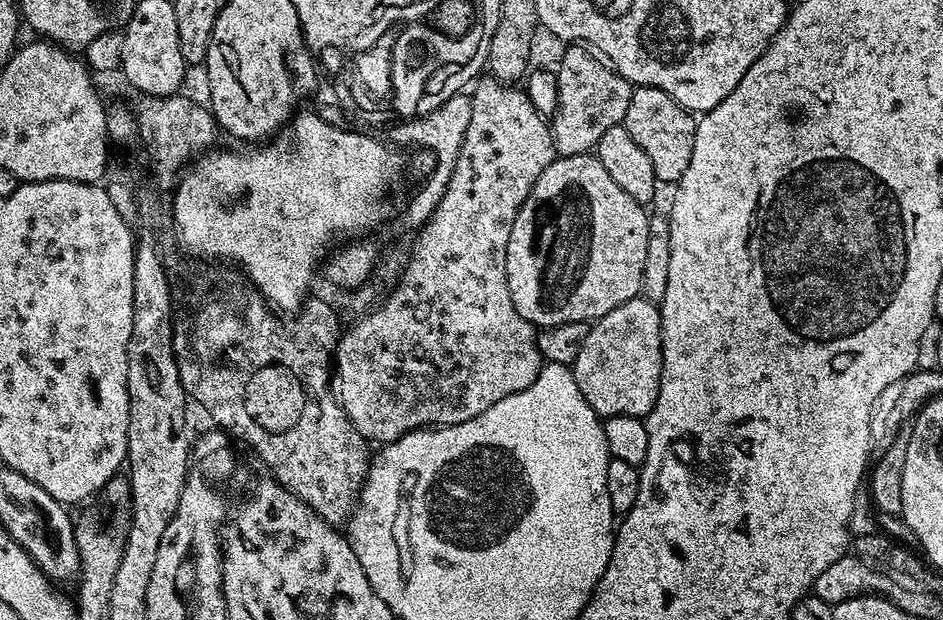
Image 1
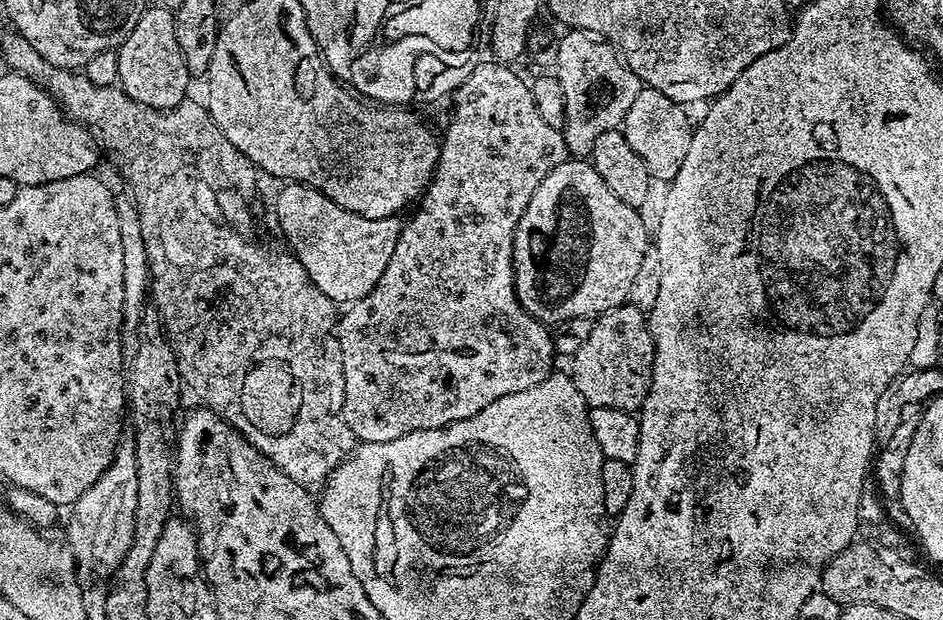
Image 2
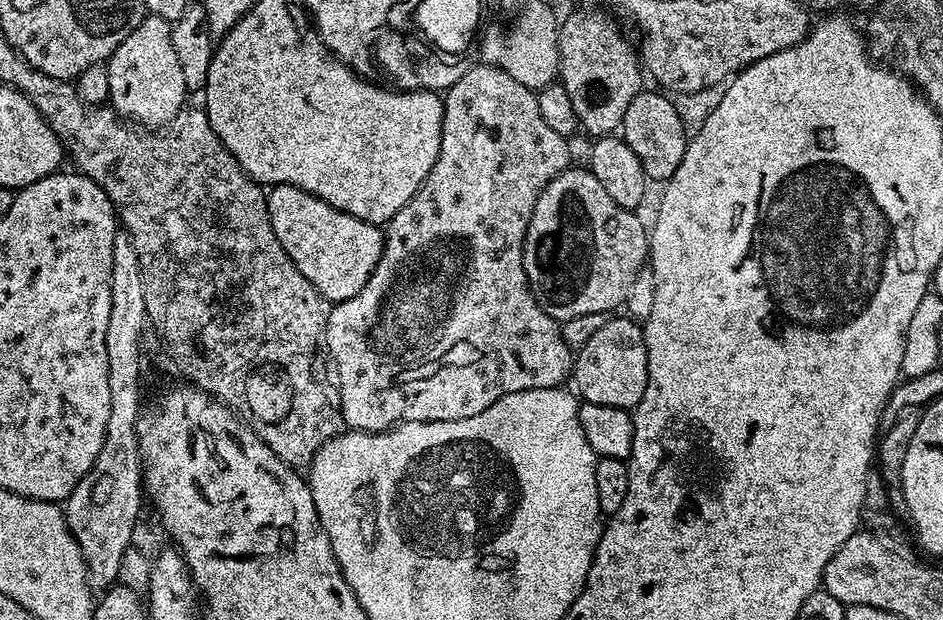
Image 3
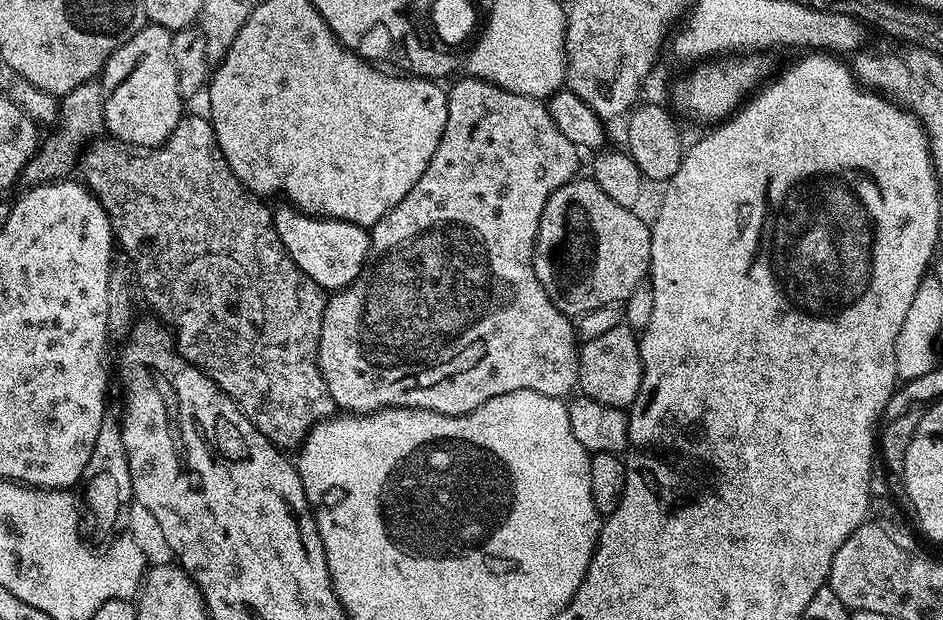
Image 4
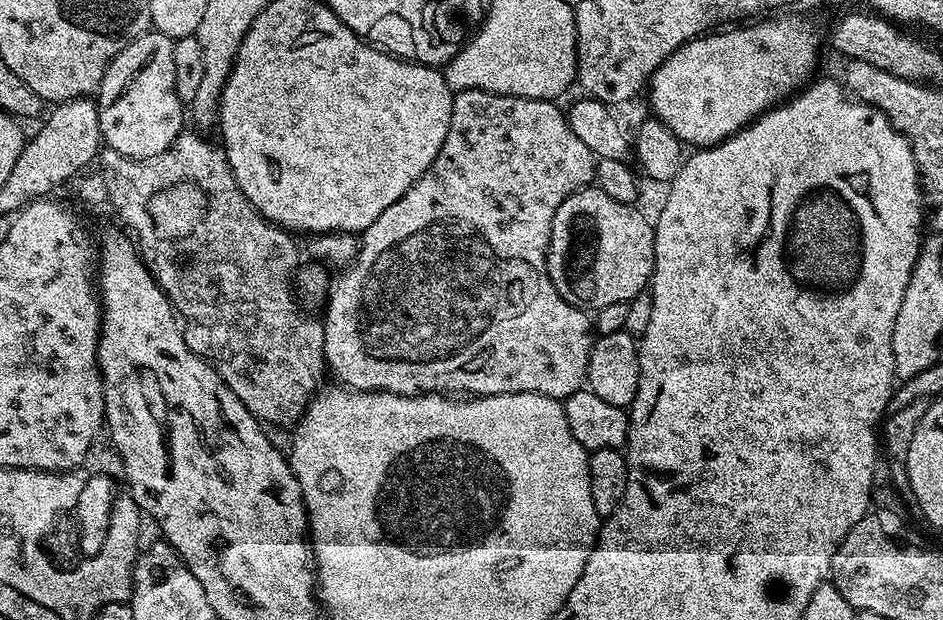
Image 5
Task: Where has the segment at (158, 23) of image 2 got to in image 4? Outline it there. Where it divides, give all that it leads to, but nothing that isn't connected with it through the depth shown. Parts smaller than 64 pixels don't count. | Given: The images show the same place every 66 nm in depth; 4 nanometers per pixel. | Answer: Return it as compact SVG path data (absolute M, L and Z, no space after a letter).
M148 22L104 63L104 128L111 139L134 148L159 148L180 125L182 97L170 54L171 41L167 28Z

